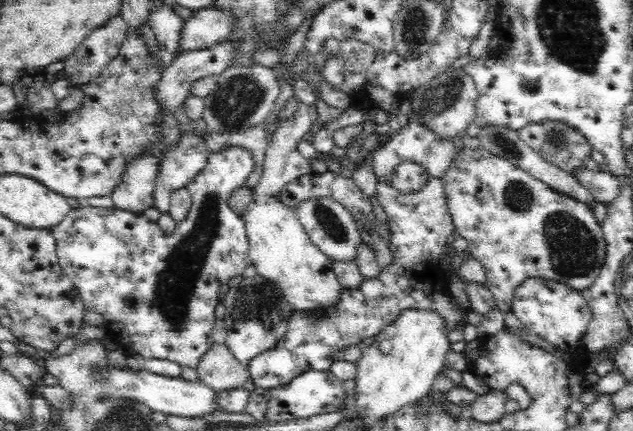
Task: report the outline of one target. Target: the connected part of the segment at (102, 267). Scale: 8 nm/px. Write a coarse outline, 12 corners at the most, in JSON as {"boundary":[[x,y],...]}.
{"boundary":[[245,145],[185,185],[172,236],[71,208],[52,228],[119,348],[195,369],[219,289],[252,265],[230,197]]}

